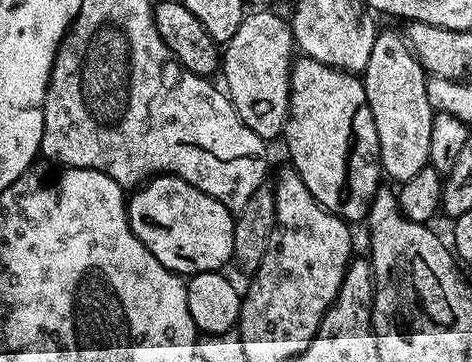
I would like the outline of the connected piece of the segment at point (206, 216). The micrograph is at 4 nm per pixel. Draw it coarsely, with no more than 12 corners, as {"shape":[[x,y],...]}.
{"shape":[[182,178],[132,191],[129,227],[171,272],[220,271],[234,215]]}

